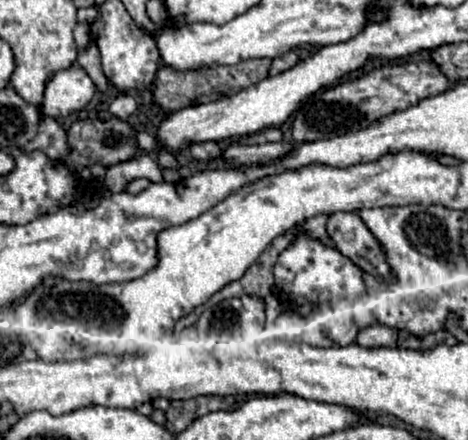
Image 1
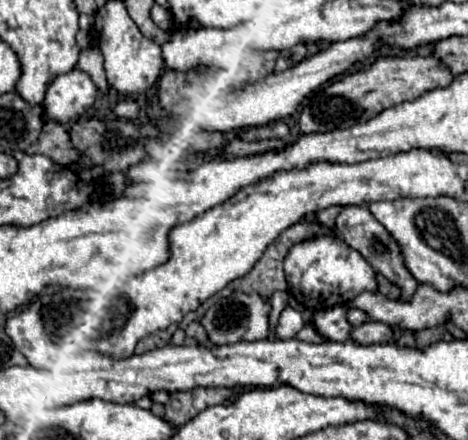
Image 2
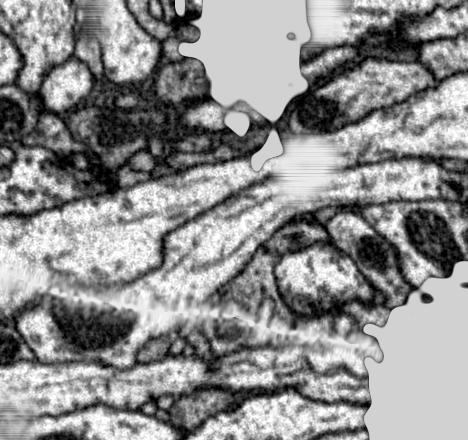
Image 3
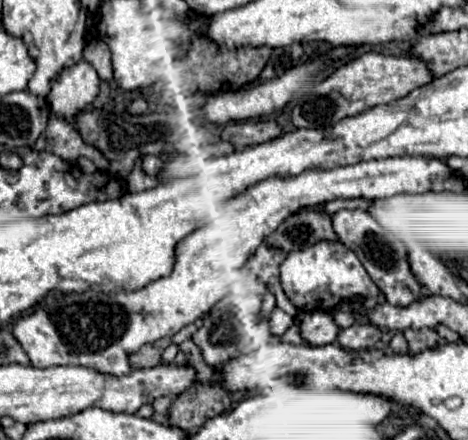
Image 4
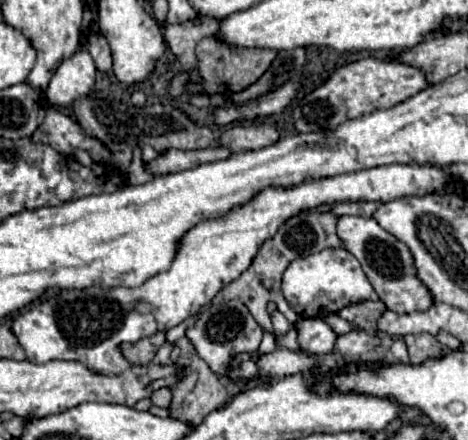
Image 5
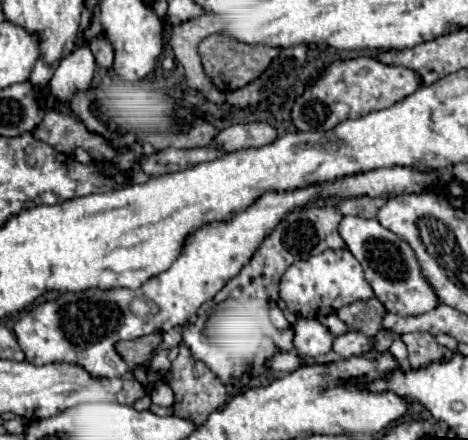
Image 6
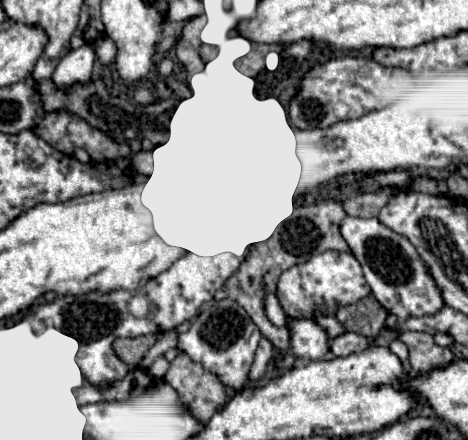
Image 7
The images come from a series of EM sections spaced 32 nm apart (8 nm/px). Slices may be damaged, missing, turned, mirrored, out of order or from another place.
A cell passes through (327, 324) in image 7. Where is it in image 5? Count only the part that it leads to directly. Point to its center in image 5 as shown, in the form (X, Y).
(339, 325)

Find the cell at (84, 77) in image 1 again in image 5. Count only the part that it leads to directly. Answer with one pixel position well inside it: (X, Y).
(75, 78)

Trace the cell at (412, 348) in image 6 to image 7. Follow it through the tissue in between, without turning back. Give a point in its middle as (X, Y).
(425, 355)

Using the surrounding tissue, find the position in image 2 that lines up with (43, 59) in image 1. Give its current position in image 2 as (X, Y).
(46, 65)

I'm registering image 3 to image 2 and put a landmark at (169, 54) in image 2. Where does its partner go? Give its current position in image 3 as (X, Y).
(166, 47)

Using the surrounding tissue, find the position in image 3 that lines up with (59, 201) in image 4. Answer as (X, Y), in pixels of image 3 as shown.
(51, 194)

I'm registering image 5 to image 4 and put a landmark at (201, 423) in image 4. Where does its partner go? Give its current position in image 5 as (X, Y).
(199, 417)

